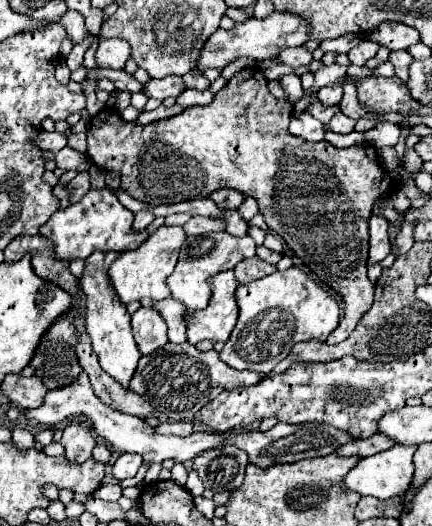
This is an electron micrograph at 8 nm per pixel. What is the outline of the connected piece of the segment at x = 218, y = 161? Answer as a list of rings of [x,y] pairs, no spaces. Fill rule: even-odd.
[[[253,66],[253,68],[245,68],[241,72],[237,72],[213,98],[211,104],[207,106],[189,106],[185,108],[181,114],[177,116],[171,116],[167,120],[157,120],[157,122],[151,122],[147,126],[137,126],[133,122],[125,122],[119,118],[119,114],[115,110],[101,110],[97,116],[93,116],[89,120],[89,128],[87,128],[87,142],[89,142],[89,148],[87,148],[87,154],[89,158],[93,160],[93,164],[97,164],[99,168],[103,170],[115,170],[121,174],[121,190],[123,192],[129,192],[129,196],[141,200],[141,202],[149,202],[149,204],[173,204],[173,202],[183,202],[183,200],[195,200],[195,198],[207,198],[211,192],[219,190],[219,188],[233,188],[233,190],[239,190],[241,194],[245,196],[253,196],[259,204],[259,210],[261,214],[265,216],[265,222],[269,224],[269,228],[279,234],[287,244],[289,248],[331,288],[335,288],[343,300],[345,300],[345,310],[343,310],[343,318],[339,322],[339,326],[329,334],[327,342],[329,344],[339,344],[343,342],[353,330],[355,326],[359,324],[361,316],[371,308],[373,304],[373,292],[375,292],[375,284],[367,278],[367,240],[369,240],[369,234],[367,234],[367,222],[369,222],[369,216],[371,216],[371,208],[373,208],[373,202],[381,196],[387,196],[387,192],[383,192],[383,182],[387,178],[385,170],[381,168],[381,162],[379,162],[379,156],[377,156],[377,150],[363,142],[363,144],[355,144],[355,146],[349,146],[349,148],[335,148],[331,146],[329,142],[307,142],[303,140],[301,136],[293,136],[289,134],[289,118],[291,118],[291,112],[293,112],[293,106],[287,102],[287,100],[279,100],[275,98],[271,92],[269,92],[269,86],[267,86],[267,78],[263,74],[263,70],[259,66]]]

